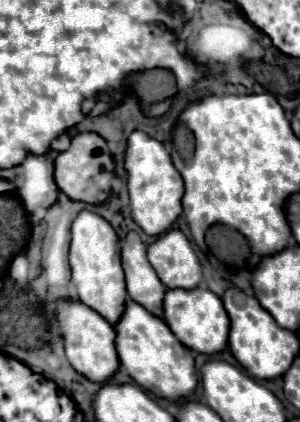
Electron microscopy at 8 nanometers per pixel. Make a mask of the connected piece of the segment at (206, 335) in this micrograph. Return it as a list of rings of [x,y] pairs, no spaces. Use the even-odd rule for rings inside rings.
[[[196,286],[192,290],[166,290],[164,322],[184,346],[200,354],[216,354],[228,344],[228,330],[230,330],[228,314],[222,306],[222,300],[208,288]]]

